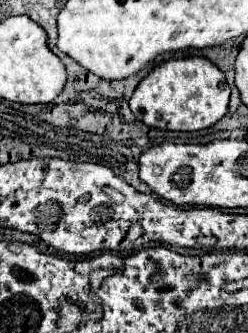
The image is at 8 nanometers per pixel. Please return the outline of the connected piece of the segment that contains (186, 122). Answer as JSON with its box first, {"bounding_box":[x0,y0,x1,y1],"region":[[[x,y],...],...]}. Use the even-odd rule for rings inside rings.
{"bounding_box":[129,57,229,131],"region":[[[205,57],[169,59],[157,65],[135,89],[129,107],[147,127],[169,131],[199,131],[215,125],[229,103],[229,85],[223,71]]]}

